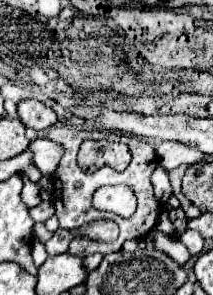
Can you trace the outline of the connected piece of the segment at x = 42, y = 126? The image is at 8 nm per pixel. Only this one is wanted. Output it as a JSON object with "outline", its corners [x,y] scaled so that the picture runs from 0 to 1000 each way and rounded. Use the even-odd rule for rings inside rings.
{"outline":[[[108,336],[108,342],[89,342],[80,383],[89,383],[99,417],[117,431],[164,437],[164,444],[211,444],[211,437],[249,431],[277,410],[258,376],[230,369],[221,356],[202,356],[174,336]]]}

